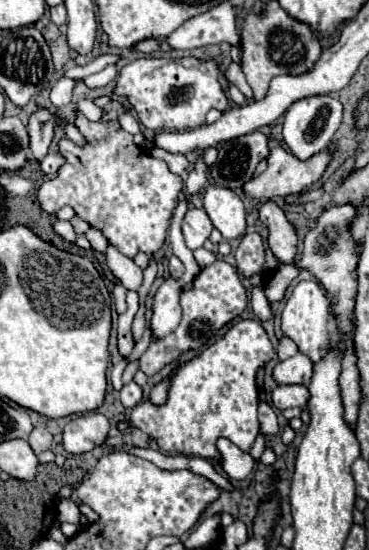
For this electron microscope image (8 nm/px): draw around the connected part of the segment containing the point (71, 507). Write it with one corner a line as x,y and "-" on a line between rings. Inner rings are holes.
71,497
61,500
58,503
57,510
57,519
61,523
68,522
76,525
80,524
79,519
81,513
79,511
78,506

